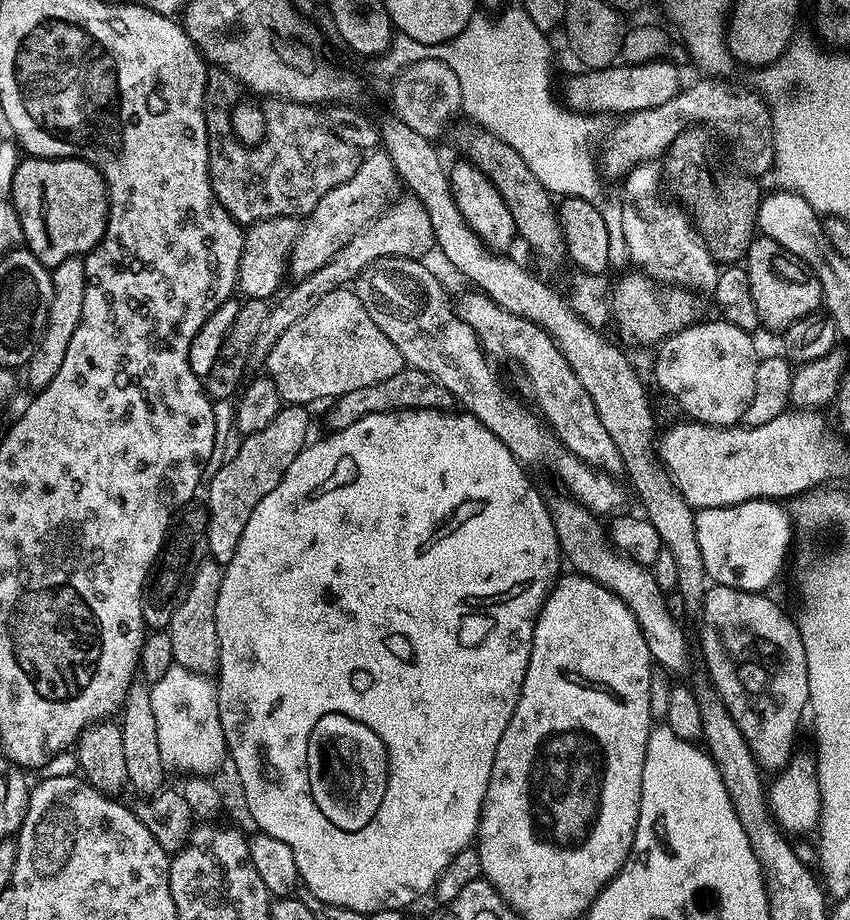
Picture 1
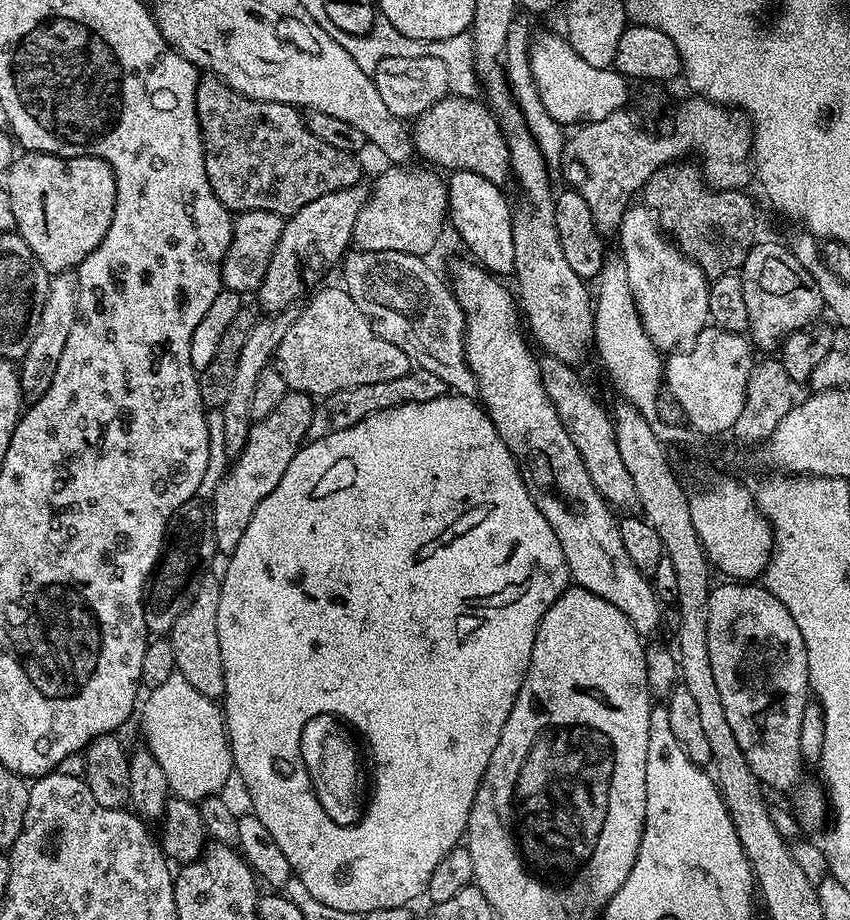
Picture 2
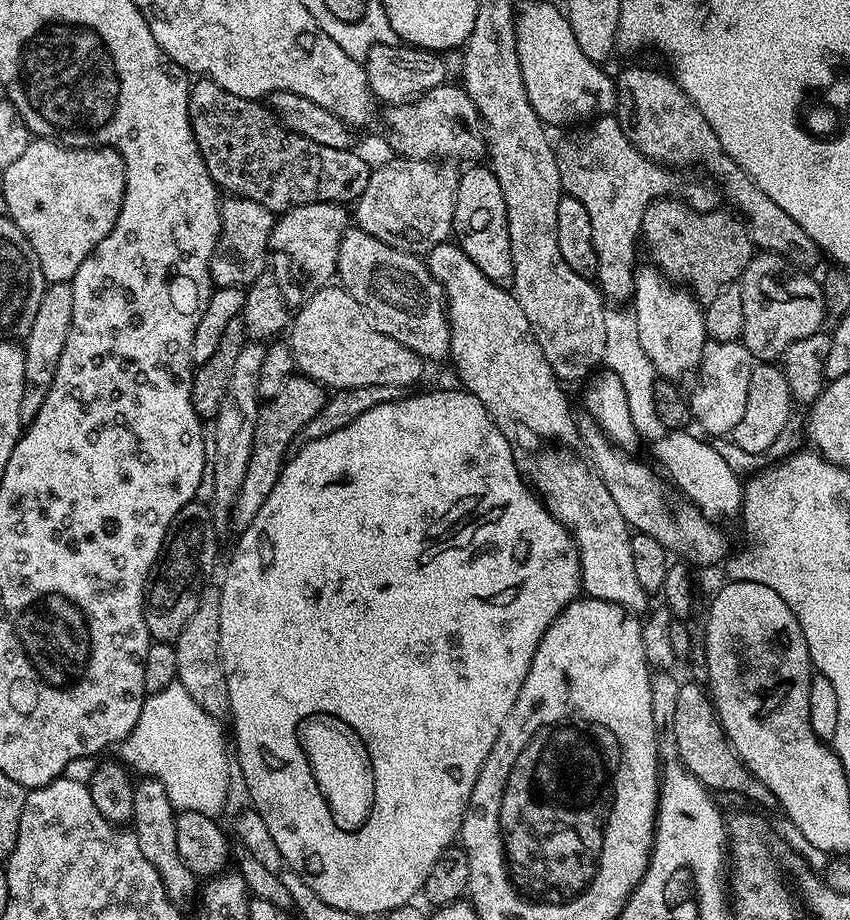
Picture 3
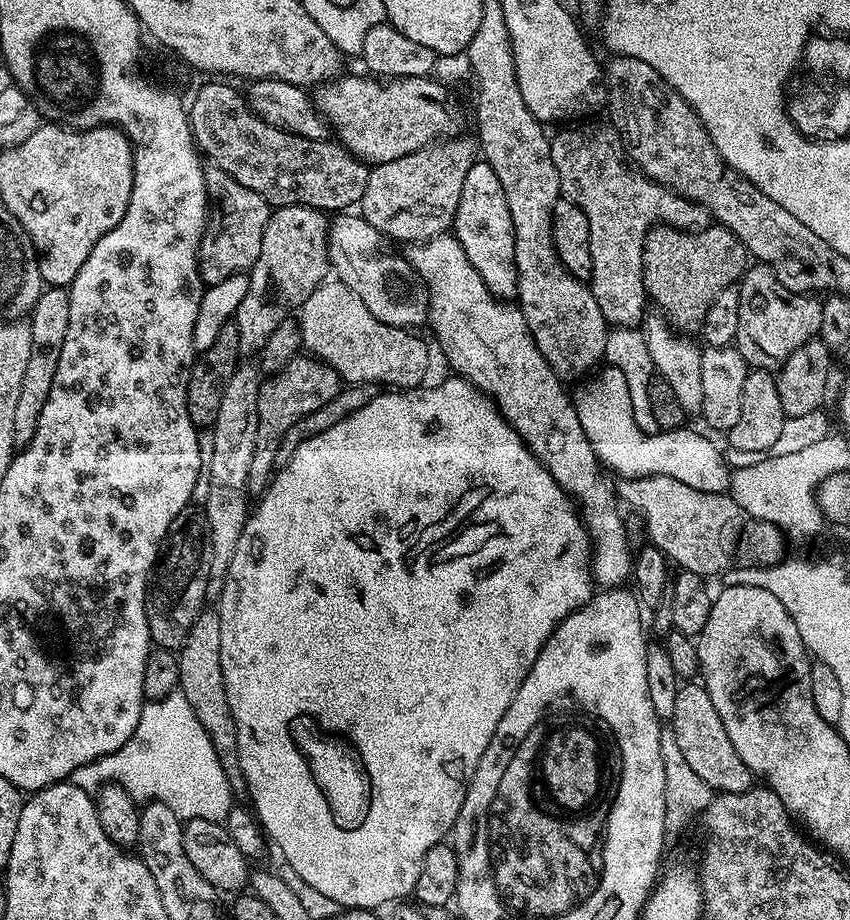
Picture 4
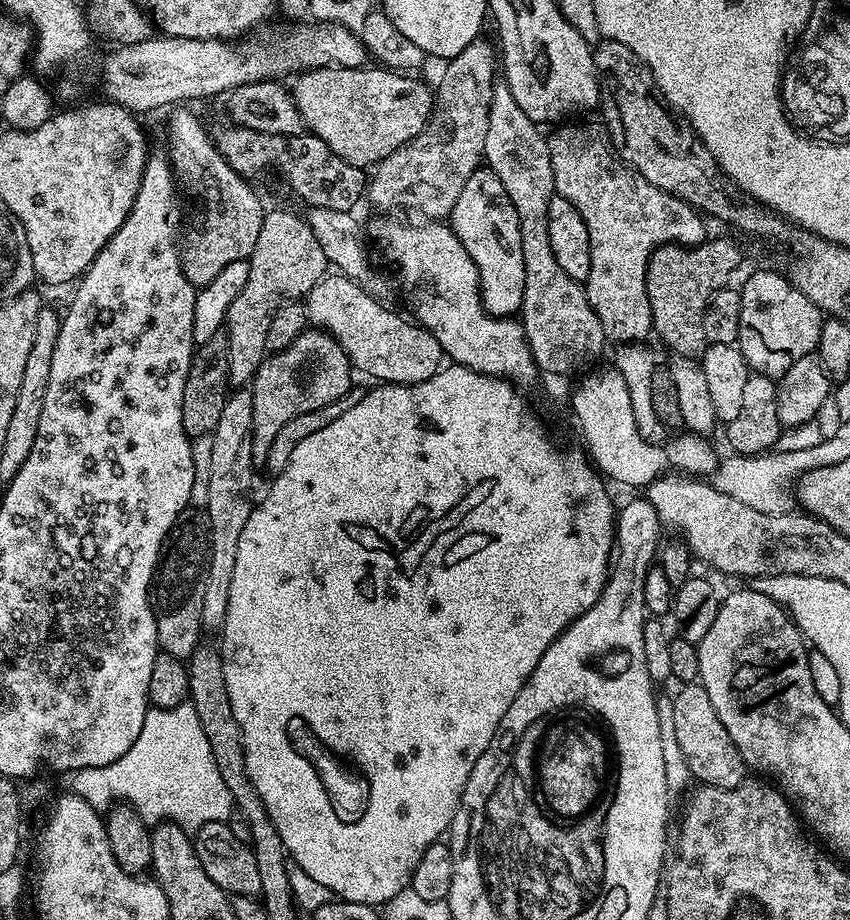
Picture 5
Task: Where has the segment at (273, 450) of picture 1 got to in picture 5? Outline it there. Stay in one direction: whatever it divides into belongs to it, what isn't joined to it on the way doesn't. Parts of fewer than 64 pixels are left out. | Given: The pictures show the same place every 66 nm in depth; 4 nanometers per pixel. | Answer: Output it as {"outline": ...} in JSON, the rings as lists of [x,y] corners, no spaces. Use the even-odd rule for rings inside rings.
{"outline":[[[315,326],[309,327],[290,346],[280,352],[265,355],[264,361],[258,366],[255,376],[250,381],[250,391],[254,402],[254,430],[252,431],[252,463],[256,466],[267,465],[268,451],[282,426],[290,422],[290,418],[298,418],[298,414],[310,414],[310,410],[322,410],[322,406],[330,406],[348,389],[353,387],[354,369],[344,353],[344,347],[326,330]]]}

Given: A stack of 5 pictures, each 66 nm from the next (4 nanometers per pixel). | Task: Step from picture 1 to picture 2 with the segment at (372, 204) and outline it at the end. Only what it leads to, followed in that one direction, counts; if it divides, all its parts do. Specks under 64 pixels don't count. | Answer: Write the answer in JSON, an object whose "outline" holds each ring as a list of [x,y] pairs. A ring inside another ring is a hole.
{"outline":[[[361,182],[337,192],[322,194],[322,198],[314,198],[310,206],[302,206],[302,210],[285,219],[282,238],[278,238],[266,278],[258,289],[265,313],[285,312],[293,307],[297,303],[295,300],[307,288],[315,289],[321,283],[319,280],[331,264],[339,265],[343,261],[352,244],[354,222],[360,213],[360,206],[368,200],[369,191],[369,185]]]}

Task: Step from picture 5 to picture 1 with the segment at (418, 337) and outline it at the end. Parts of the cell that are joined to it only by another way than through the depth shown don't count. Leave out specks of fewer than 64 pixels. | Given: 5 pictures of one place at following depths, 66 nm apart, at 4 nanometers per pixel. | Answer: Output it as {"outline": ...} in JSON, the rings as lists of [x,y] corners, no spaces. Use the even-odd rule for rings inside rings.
{"outline":[[[341,286],[326,294],[326,298],[322,298],[322,302],[310,310],[310,314],[294,322],[294,326],[290,326],[290,330],[286,330],[286,334],[274,342],[266,361],[266,372],[278,386],[281,401],[312,406],[315,400],[328,402],[342,394],[350,394],[350,390],[358,390],[358,386],[374,386],[374,382],[391,378],[405,366],[398,346],[394,346],[394,342],[382,334],[374,318],[370,318],[370,314],[360,304],[355,291],[351,287]]]}

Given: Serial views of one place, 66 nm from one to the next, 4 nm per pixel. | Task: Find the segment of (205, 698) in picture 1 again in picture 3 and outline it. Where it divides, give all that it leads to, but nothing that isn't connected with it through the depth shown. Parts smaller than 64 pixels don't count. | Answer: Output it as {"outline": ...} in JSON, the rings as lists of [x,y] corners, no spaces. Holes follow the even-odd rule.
{"outline":[[[177,682],[166,686],[166,690],[145,695],[142,714],[134,730],[130,730],[128,737],[118,745],[121,756],[119,759],[133,773],[162,782],[162,786],[166,786],[170,802],[180,812],[201,812],[215,817],[216,812],[222,811],[224,803],[228,800],[228,783],[231,782],[232,776],[234,780],[233,769],[232,772],[228,769],[230,748],[229,745],[228,748],[224,745],[224,732],[220,727],[222,727],[221,721],[215,720],[209,712],[202,710],[202,706],[198,706],[198,702],[190,698],[186,686]]]}

